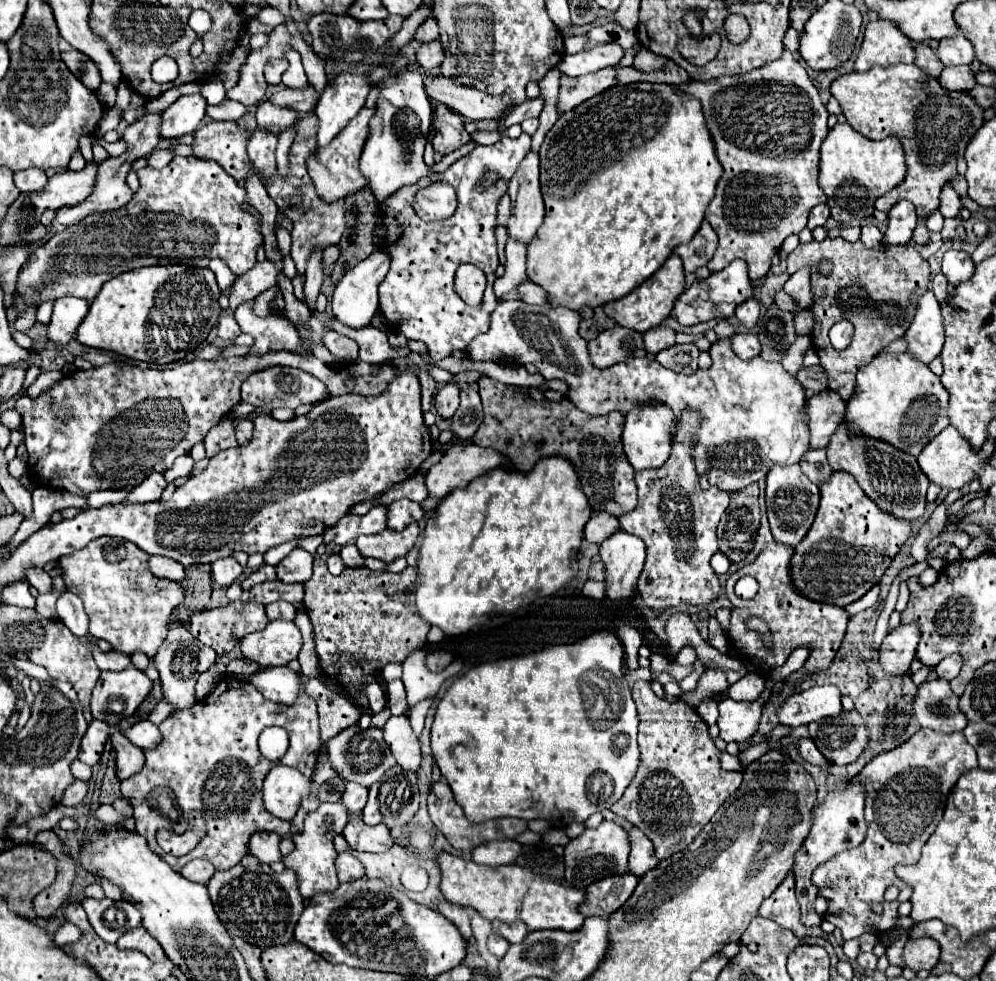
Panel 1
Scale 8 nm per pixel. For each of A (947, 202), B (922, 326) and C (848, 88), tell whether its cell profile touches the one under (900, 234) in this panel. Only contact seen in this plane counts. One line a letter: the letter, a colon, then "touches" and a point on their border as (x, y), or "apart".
A: apart
B: apart
C: touches (915, 212)

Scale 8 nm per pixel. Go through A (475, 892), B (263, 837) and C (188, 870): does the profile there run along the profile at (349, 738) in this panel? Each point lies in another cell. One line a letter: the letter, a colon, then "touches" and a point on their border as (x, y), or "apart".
A: apart
B: apart
C: apart

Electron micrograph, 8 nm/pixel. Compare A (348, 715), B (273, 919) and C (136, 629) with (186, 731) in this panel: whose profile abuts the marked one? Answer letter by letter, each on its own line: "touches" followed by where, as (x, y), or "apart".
A: touches (317, 714)
B: touches (232, 866)
C: apart

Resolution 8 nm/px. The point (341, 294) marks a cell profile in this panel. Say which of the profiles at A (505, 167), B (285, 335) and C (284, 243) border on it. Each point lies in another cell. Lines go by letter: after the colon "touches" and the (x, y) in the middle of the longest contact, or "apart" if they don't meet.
A: touches (384, 276)
B: apart
C: apart

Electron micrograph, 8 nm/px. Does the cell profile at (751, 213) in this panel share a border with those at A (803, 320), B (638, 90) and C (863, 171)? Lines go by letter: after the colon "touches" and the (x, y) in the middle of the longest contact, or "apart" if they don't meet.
A: apart
B: touches (712, 141)
C: touches (818, 168)

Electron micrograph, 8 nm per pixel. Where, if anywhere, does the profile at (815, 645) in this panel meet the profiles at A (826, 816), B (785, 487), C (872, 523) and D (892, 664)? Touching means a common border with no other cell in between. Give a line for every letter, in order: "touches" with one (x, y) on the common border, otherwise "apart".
A: apart
B: touches (784, 543)
C: touches (806, 594)
D: apart

